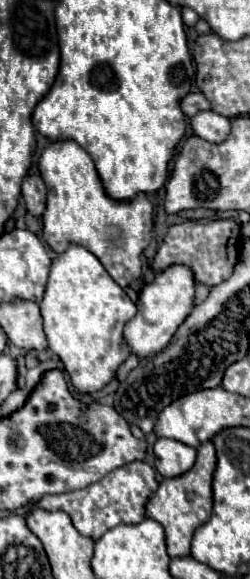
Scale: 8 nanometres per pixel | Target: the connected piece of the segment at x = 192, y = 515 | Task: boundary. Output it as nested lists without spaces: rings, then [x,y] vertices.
[[[209,441],[203,447],[199,447],[197,461],[191,467],[191,471],[187,471],[181,477],[163,479],[157,493],[149,499],[145,515],[163,525],[169,557],[187,557],[187,555],[191,555],[191,539],[193,539],[195,529],[211,519],[215,467],[217,467],[217,453],[215,453],[215,445]]]

